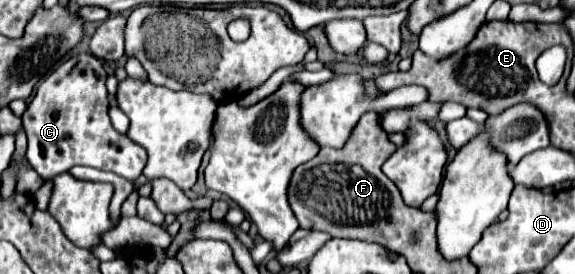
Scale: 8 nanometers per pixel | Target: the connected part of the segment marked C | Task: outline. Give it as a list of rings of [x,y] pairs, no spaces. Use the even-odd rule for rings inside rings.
[[[81,53],[53,69],[39,85],[21,119],[29,139],[27,161],[43,179],[53,179],[75,165],[111,171],[129,181],[139,179],[147,153],[143,147],[127,139],[127,135],[121,135],[113,129],[107,115],[109,101],[105,77],[107,73],[103,63],[91,53]]]

